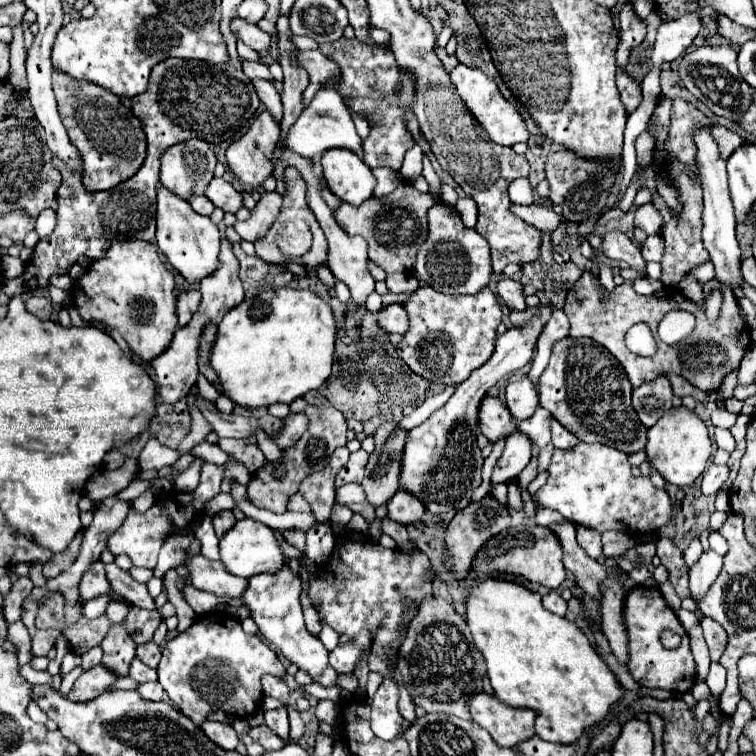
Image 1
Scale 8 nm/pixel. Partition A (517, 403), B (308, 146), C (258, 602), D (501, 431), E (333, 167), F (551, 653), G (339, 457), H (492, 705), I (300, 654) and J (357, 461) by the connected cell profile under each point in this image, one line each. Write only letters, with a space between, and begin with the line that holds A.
A
B
C I
D
E
F
G
H
J

